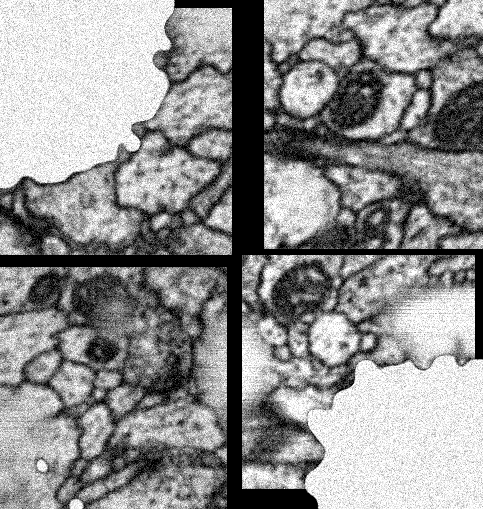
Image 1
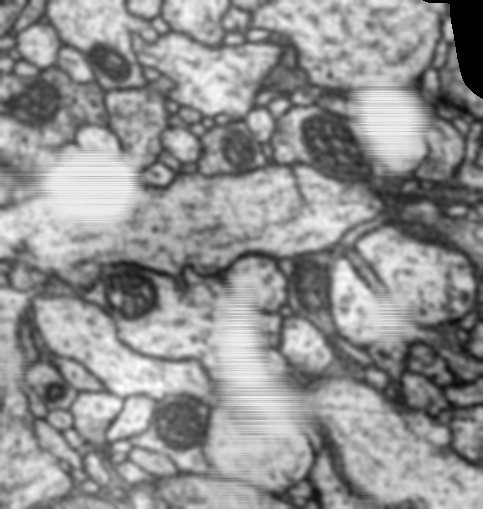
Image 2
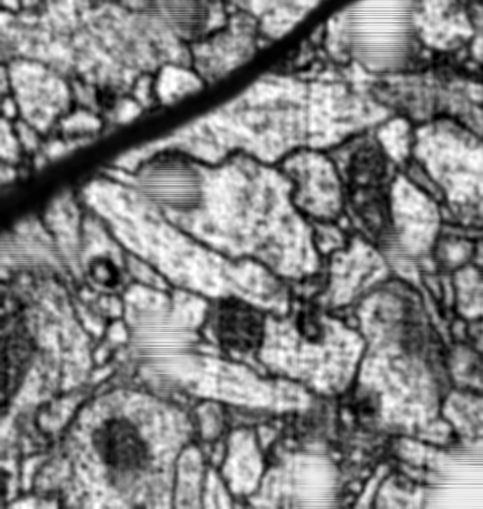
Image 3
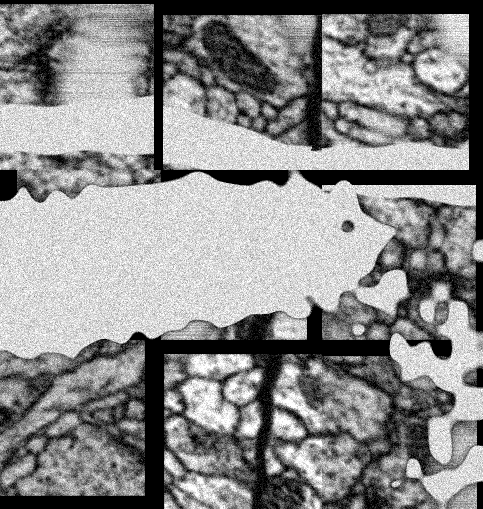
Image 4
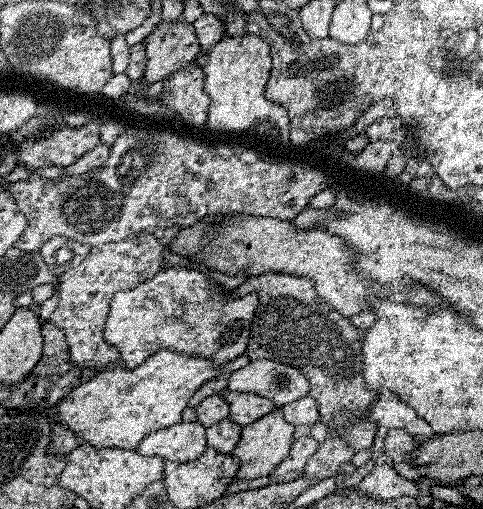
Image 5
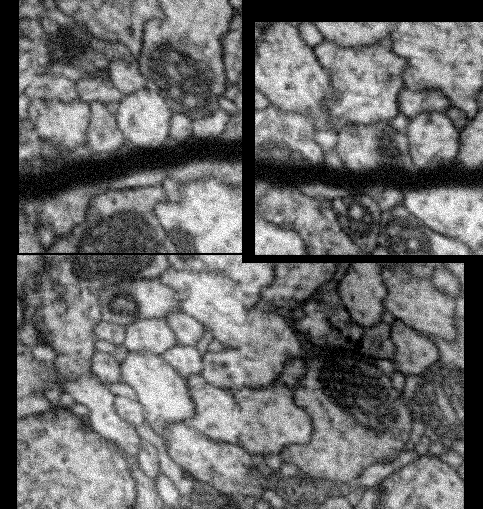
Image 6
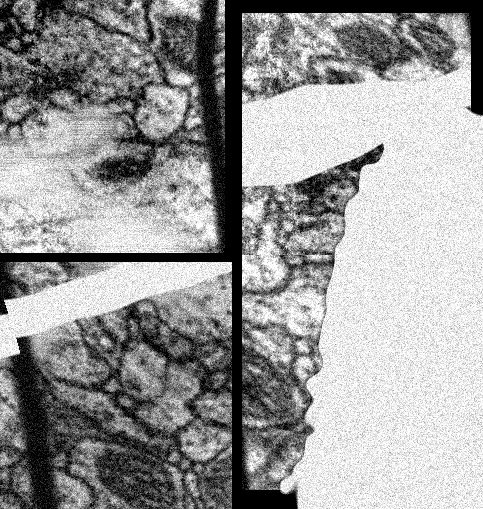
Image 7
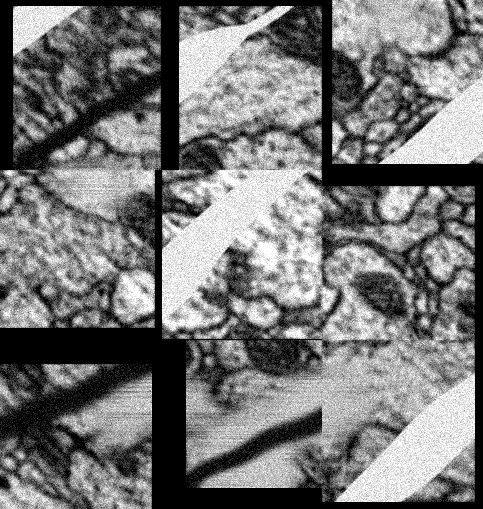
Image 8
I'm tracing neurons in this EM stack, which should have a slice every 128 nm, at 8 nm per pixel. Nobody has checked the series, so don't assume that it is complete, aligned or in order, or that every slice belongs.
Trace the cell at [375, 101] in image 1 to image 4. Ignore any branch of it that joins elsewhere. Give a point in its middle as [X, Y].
[350, 113]

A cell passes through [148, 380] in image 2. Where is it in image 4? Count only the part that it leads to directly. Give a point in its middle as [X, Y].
[321, 396]

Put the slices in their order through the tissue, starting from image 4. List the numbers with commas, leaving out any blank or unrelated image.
4, 5, 6, 1, 7, 8, 3, 2

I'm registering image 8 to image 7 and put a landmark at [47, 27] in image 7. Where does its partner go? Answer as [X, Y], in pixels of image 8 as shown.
[24, 199]

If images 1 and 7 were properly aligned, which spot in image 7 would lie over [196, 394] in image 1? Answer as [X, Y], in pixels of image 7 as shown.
[281, 208]

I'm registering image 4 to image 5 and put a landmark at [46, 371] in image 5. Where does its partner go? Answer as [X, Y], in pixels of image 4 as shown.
[386, 367]

